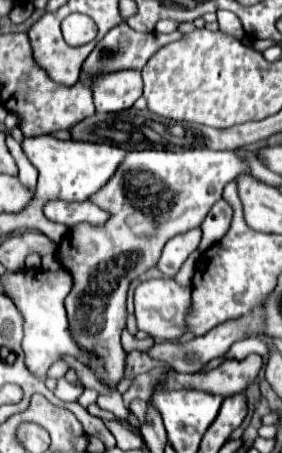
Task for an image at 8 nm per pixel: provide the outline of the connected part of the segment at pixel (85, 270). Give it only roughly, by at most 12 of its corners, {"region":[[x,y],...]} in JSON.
{"region":[[129,152],[57,256],[71,334],[120,382],[131,280],[201,226],[235,152]]}

